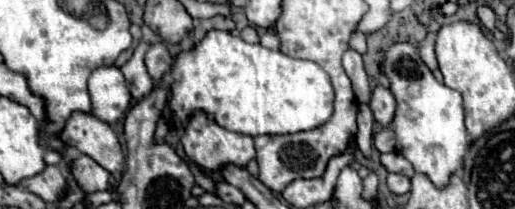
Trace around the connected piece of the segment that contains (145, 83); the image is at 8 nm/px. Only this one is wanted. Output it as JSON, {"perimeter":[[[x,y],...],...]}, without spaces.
{"perimeter":[[[139,43],[133,57],[121,67],[121,71],[125,75],[125,81],[127,81],[127,89],[131,91],[131,97],[135,101],[143,99],[153,89],[153,79],[149,77],[147,69],[145,69],[145,63],[143,63],[143,57],[145,57],[147,49],[149,49],[149,43]]]}

